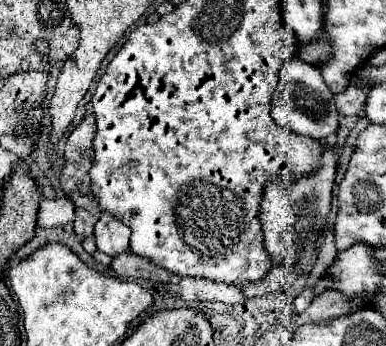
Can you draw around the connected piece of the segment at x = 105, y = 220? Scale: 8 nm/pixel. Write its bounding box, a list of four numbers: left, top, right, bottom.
[95,211,131,257]

